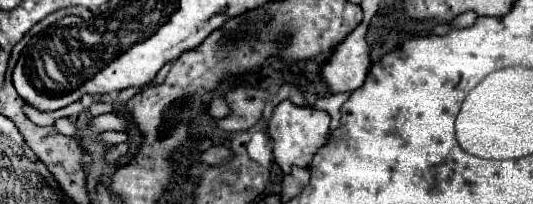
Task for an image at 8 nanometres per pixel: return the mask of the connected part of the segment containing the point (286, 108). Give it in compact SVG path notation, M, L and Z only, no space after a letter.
M290 100L280 102L274 112L272 118L268 120L268 136L274 142L272 150L274 150L274 160L276 164L282 168L282 172L290 174L292 166L300 166L306 168L312 162L312 156L316 154L316 150L320 146L324 146L330 138L330 116L322 110L304 110L300 106L294 106Z

